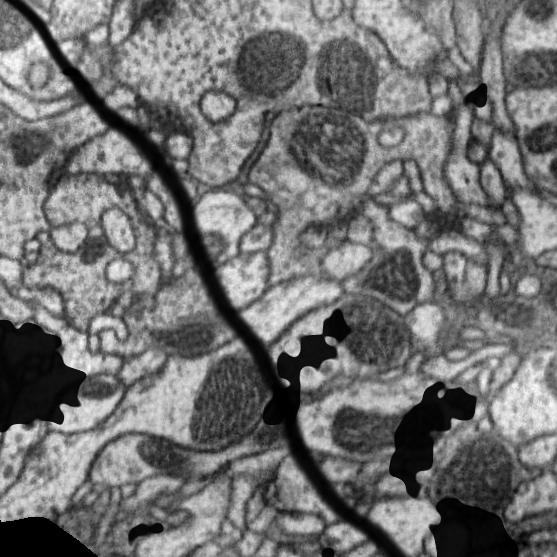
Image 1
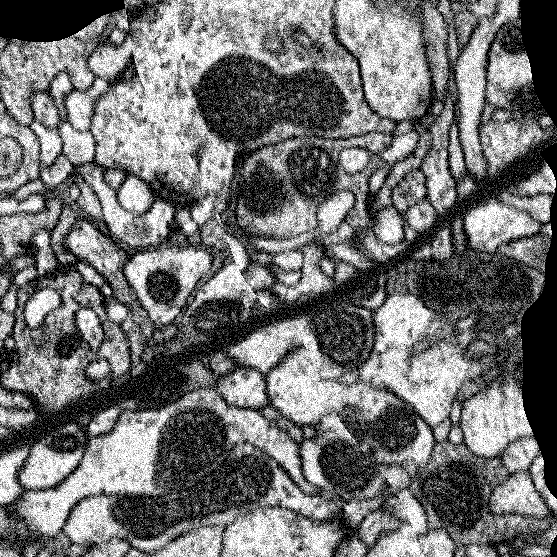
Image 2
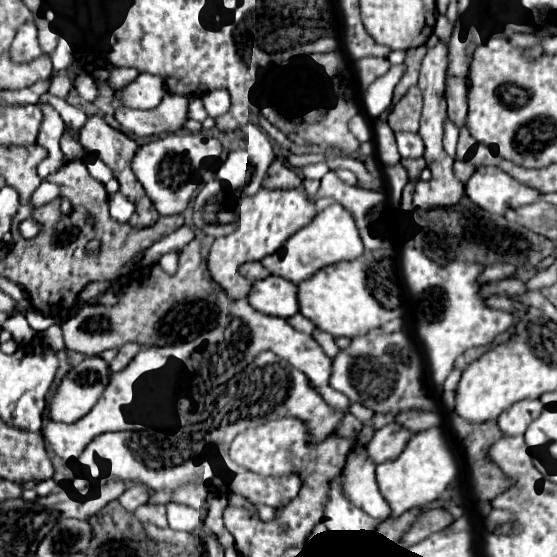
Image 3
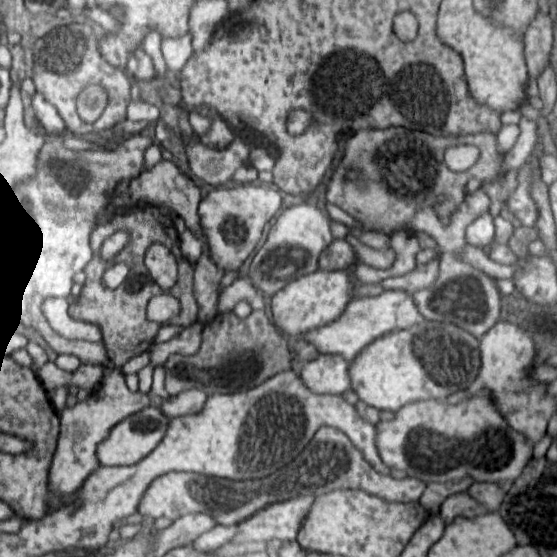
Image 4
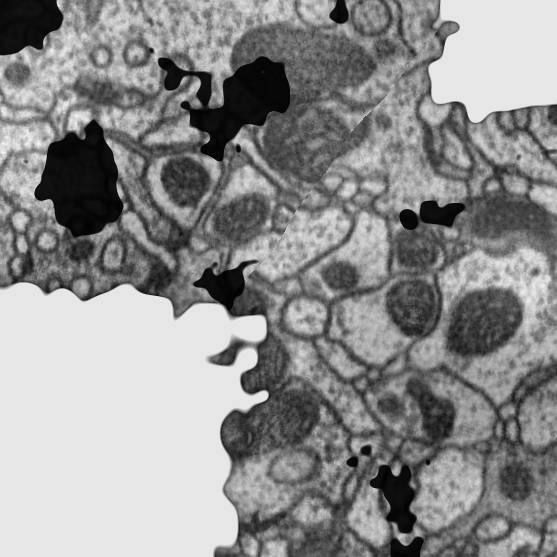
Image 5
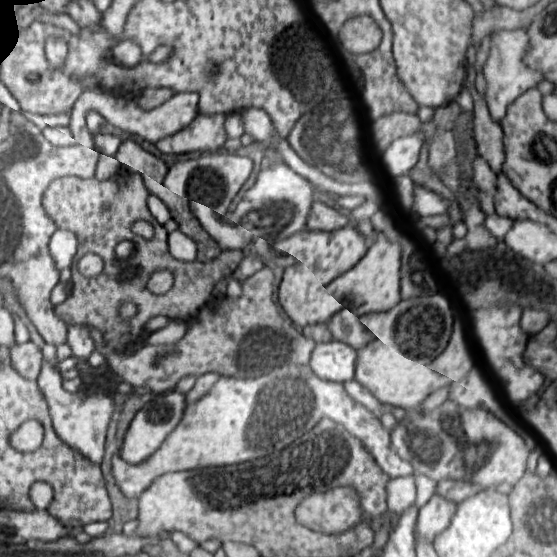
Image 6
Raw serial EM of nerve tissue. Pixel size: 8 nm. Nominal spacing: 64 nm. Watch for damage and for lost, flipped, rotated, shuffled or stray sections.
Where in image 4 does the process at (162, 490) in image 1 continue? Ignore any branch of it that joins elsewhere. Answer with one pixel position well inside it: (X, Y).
(185, 530)

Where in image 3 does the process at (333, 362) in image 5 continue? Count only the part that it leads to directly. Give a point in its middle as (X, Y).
(300, 322)

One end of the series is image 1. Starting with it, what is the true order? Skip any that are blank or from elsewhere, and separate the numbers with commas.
1, 4, 2, 3, 6, 5

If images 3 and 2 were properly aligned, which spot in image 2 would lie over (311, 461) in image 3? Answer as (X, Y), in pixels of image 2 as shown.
(301, 554)

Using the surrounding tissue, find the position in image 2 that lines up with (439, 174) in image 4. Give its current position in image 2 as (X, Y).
(339, 178)

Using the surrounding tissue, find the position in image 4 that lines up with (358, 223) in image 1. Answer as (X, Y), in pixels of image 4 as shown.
(430, 245)

